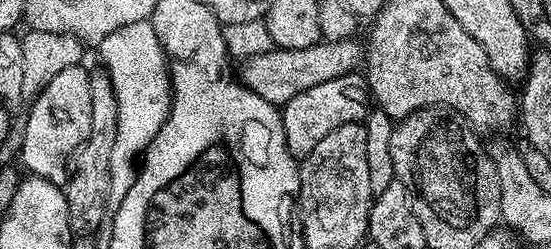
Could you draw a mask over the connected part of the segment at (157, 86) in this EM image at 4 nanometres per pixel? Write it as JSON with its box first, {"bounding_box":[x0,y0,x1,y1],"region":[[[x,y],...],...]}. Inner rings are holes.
{"bounding_box":[100,22,170,212],"region":[[[150,22],[124,25],[100,44],[102,51],[101,66],[112,81],[112,89],[116,93],[116,142],[112,148],[112,157],[108,160],[108,205],[107,212],[120,209],[124,197],[128,197],[128,189],[138,176],[140,157],[146,154],[146,148],[160,133],[164,121],[170,115],[170,69],[166,50],[154,32]]]}

